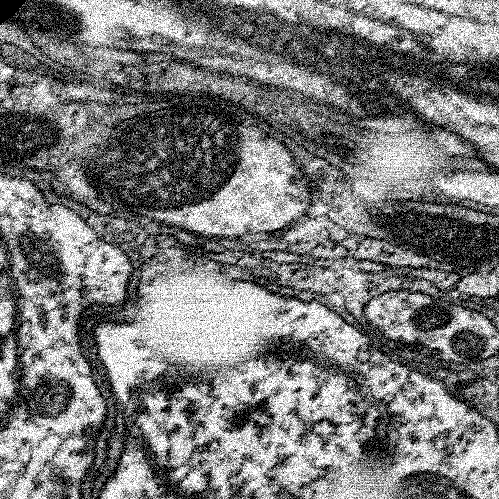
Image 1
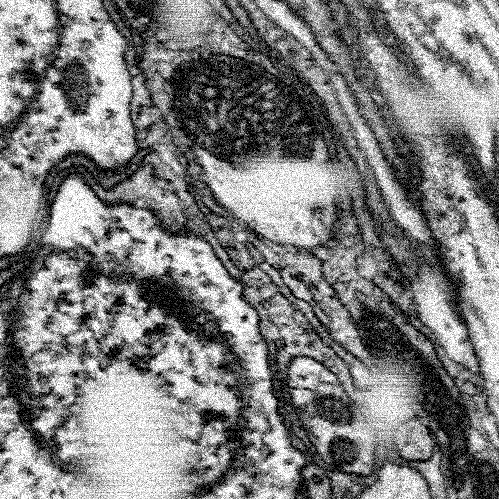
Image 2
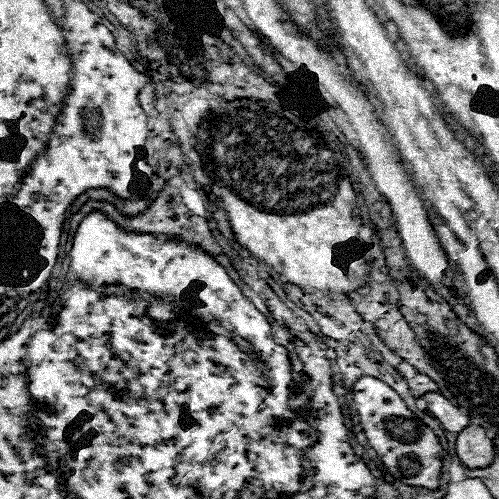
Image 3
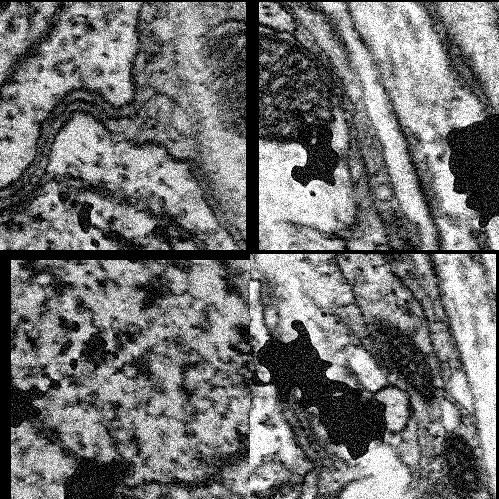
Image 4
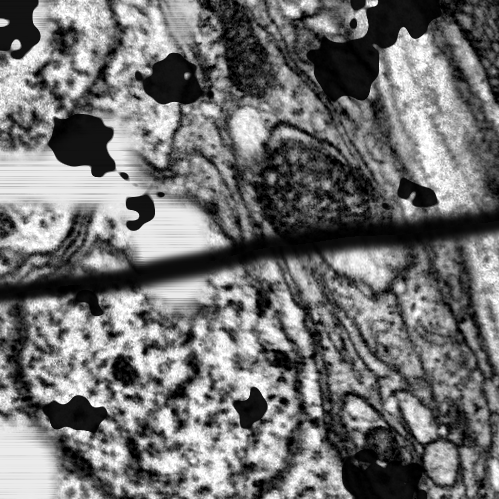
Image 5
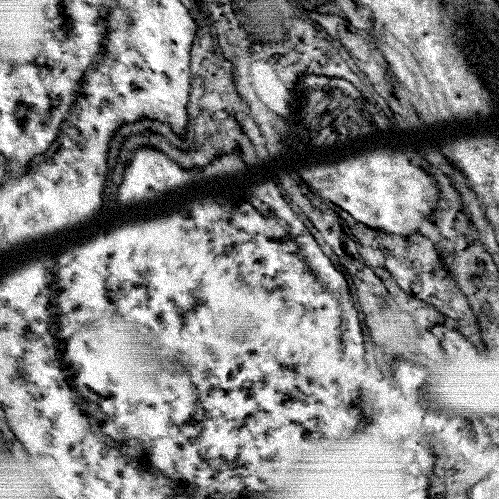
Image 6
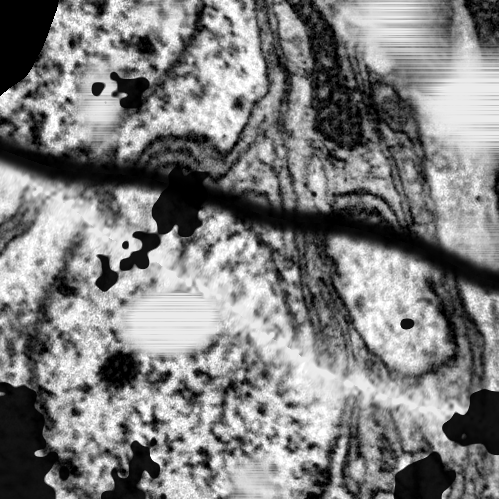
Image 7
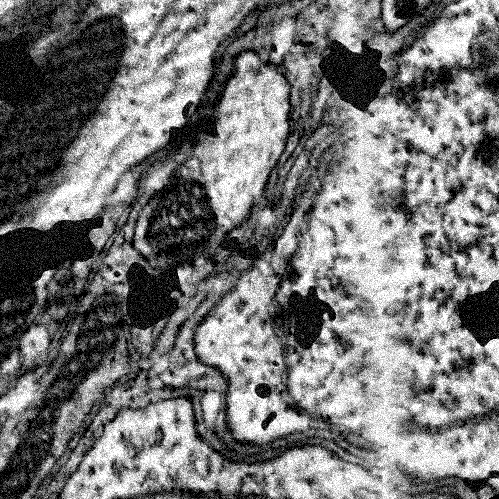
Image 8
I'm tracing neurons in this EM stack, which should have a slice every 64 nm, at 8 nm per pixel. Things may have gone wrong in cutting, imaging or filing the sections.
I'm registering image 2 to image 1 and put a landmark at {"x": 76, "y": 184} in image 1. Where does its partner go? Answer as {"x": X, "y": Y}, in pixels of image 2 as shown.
{"x": 148, "y": 66}

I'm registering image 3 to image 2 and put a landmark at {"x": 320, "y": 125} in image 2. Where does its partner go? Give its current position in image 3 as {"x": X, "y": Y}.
{"x": 337, "y": 158}

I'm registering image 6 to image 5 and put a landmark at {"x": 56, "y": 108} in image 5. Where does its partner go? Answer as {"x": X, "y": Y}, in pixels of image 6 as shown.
{"x": 66, "y": 85}

